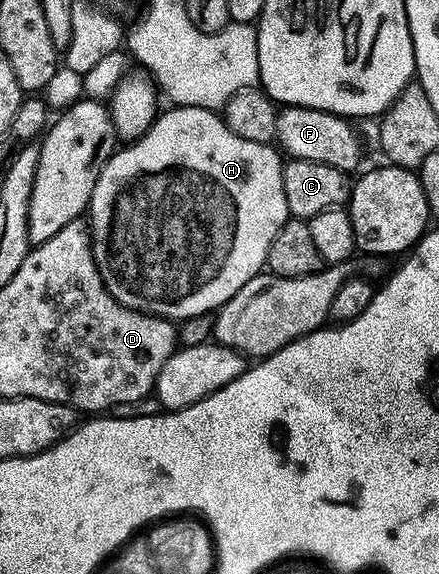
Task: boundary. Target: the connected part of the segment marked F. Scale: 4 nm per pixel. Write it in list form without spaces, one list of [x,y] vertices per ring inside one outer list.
[[[288,105],[279,108],[277,112],[274,141],[287,158],[296,161],[308,159],[312,163],[328,163],[328,167],[341,169],[347,175],[353,174],[353,169],[361,163],[362,141],[347,118],[340,117],[337,113],[299,105]]]

